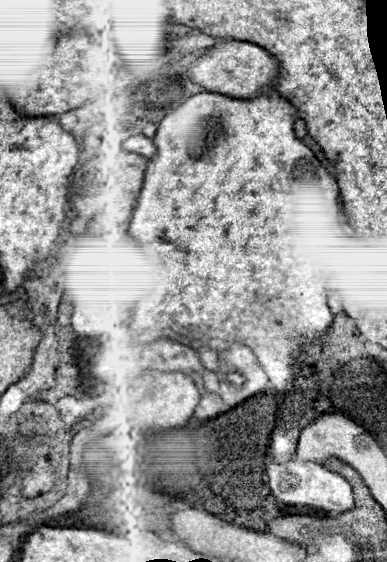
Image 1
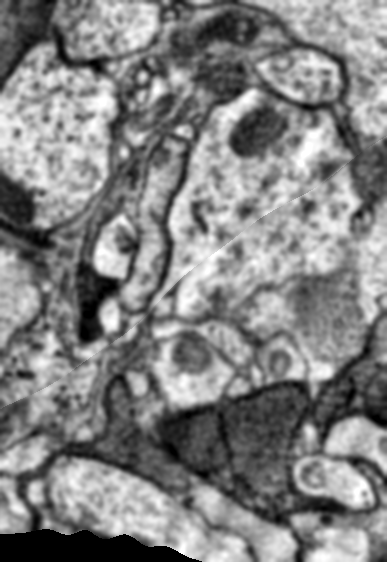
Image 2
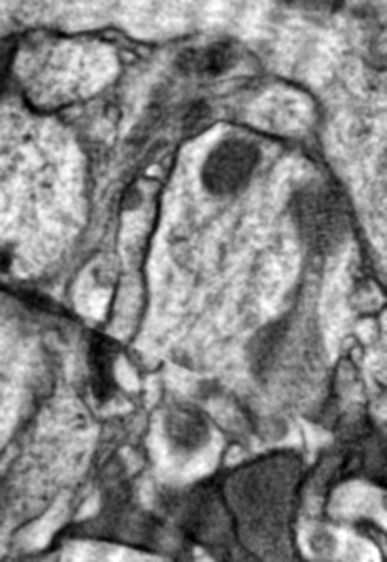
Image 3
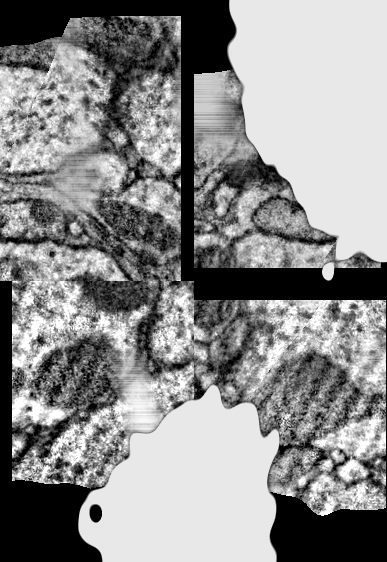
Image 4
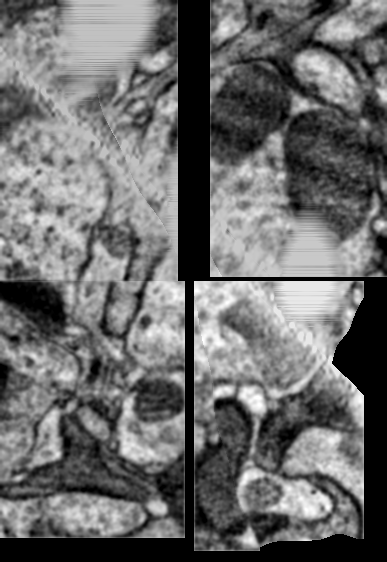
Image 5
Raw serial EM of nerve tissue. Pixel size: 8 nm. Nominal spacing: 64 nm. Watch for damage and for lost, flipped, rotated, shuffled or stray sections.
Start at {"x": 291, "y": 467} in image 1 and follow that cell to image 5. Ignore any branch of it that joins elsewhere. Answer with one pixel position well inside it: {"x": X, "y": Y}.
{"x": 255, "y": 493}

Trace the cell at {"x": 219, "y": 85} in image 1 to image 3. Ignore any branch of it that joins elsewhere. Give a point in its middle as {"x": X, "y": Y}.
{"x": 281, "y": 109}

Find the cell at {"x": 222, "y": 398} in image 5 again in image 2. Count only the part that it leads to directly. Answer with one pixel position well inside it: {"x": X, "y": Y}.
{"x": 257, "y": 377}

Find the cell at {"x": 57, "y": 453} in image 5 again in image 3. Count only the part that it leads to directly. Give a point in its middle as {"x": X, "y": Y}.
{"x": 38, "y": 535}

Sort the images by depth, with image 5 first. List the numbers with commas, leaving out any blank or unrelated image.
5, 4, 3, 2, 1

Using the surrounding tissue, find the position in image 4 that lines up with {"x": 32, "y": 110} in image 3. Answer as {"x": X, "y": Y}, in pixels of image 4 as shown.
{"x": 113, "y": 99}

